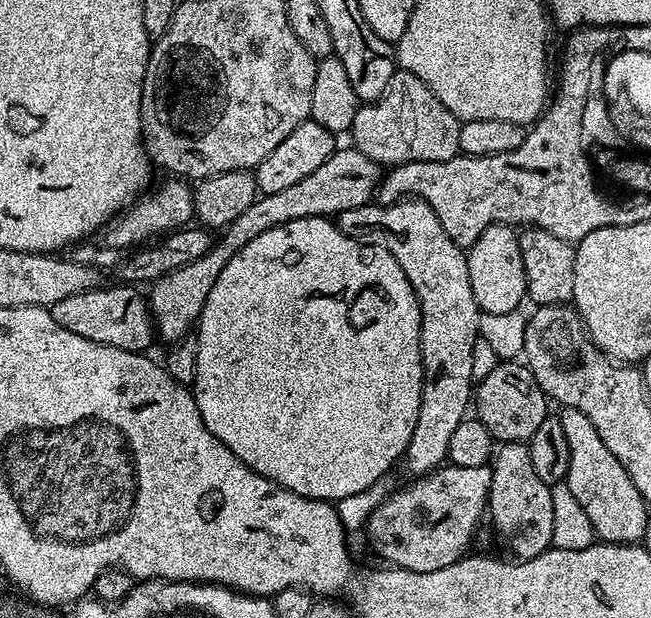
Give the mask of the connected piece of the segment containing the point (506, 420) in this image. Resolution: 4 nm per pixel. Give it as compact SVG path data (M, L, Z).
M497 362L494 370L490 370L490 374L486 374L486 378L478 381L474 388L475 419L484 423L486 430L490 430L492 439L496 442L518 444L531 440L534 430L538 430L538 426L542 426L544 419L550 414L548 407L550 407L548 397L544 395L534 378L534 374L524 362Z

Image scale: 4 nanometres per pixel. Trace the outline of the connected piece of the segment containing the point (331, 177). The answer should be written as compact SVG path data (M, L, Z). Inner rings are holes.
M354 146L337 147L335 152L309 174L302 182L294 182L294 186L286 190L278 190L278 194L260 194L234 222L230 222L213 239L210 250L198 258L198 262L190 262L190 266L182 266L152 285L152 293L147 293L146 299L152 309L152 323L157 337L168 342L179 342L193 331L194 325L202 314L202 306L206 306L206 298L210 298L210 290L214 290L214 282L218 282L218 274L222 274L222 266L246 246L258 234L270 230L274 226L282 226L298 218L314 218L315 216L339 217L342 210L354 210L354 206L373 203L382 179L381 165L374 163L366 154L362 154Z

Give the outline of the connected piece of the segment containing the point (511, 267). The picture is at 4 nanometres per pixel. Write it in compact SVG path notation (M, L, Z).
M513 225L486 226L486 230L480 235L478 242L474 242L471 248L467 249L466 255L470 270L470 290L474 290L474 302L478 302L481 313L490 316L505 316L507 312L517 311L523 305L520 303L525 303L528 283L526 282L526 270L520 249L520 238Z

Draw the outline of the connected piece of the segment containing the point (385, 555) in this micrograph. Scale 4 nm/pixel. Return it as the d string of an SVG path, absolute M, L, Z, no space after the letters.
M449 463L447 466L441 466L434 472L429 472L426 476L413 479L412 485L409 488L401 487L399 490L387 496L380 503L378 508L374 510L374 514L370 514L366 525L366 533L372 539L373 548L380 554L384 562L397 568L405 568L406 570L414 570L415 572L429 572L430 570L442 570L442 566L450 566L454 562L463 560L468 548L472 544L472 535L476 532L476 527L480 524L480 519L485 519L486 509L488 506L488 491L490 490L490 478L492 477L492 469L488 466L458 466L454 463Z

